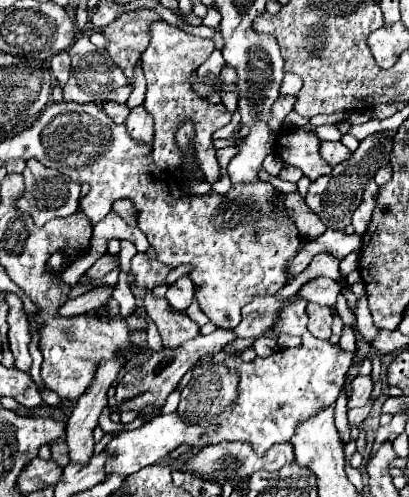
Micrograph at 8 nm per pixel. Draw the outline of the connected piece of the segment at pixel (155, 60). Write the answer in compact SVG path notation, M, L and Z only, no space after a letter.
M158 19L150 25L150 45L142 53L142 67L144 67L144 75L148 81L144 109L148 111L148 115L154 117L152 159L156 161L158 167L162 167L166 171L174 171L180 165L180 157L178 157L180 153L174 145L174 131L178 129L178 125L184 119L190 119L196 125L196 137L194 137L194 147L196 147L196 155L198 155L196 159L210 185L214 185L220 179L220 165L218 165L212 133L220 127L226 127L230 123L232 115L224 107L224 103L212 105L206 99L202 99L200 95L196 95L190 85L190 73L194 69L198 69L212 51L214 51L212 39L194 37L194 35L182 31L180 27Z

